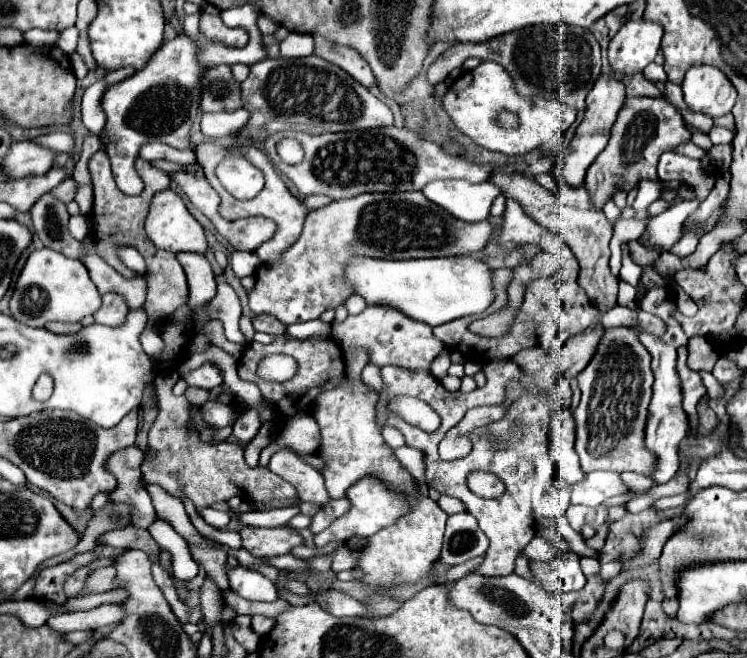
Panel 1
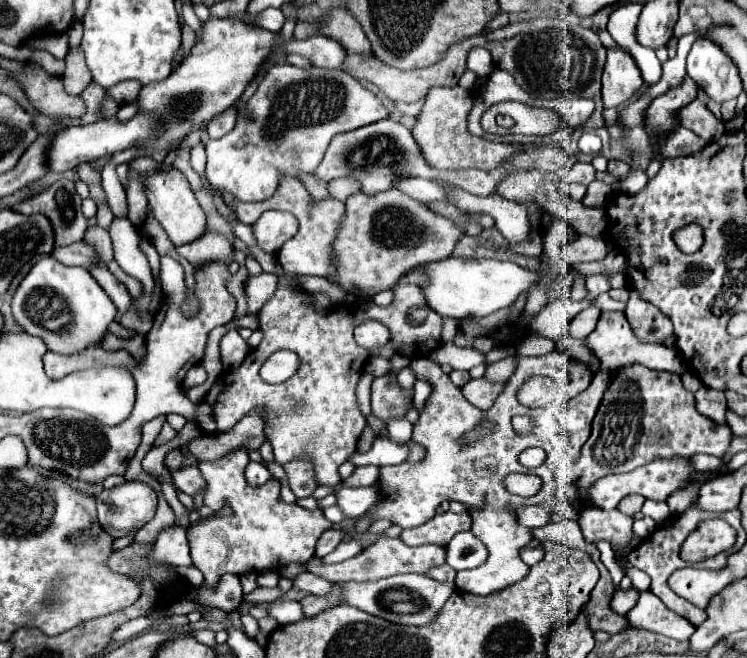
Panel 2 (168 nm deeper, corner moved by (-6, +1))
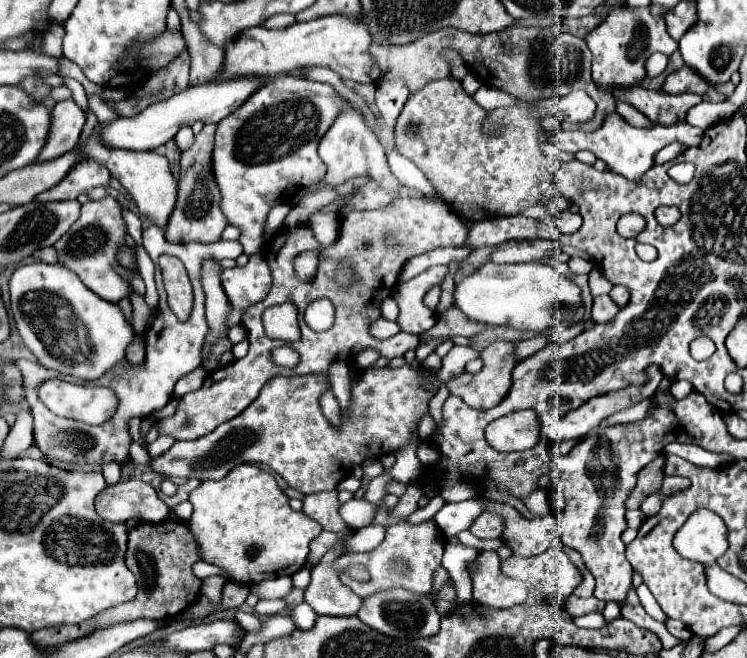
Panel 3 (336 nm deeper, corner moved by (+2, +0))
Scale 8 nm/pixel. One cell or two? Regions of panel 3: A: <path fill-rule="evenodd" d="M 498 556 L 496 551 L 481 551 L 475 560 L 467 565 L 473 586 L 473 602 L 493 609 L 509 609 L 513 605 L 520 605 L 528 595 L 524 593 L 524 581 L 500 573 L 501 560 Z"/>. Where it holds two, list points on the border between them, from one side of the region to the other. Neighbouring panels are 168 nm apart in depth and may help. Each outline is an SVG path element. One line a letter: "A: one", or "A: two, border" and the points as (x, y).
A: one

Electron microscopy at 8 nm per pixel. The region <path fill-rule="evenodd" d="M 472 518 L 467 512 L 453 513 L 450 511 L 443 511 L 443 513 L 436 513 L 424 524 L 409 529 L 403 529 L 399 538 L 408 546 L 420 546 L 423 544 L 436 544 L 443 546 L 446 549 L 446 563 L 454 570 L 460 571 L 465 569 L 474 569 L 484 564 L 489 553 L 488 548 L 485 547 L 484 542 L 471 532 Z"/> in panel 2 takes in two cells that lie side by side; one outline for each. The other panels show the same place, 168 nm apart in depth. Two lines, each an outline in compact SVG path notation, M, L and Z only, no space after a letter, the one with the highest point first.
M443 511L443 513L436 513L420 526L403 529L399 538L404 541L404 544L412 547L436 544L446 548L457 532L471 529L471 524L472 518L468 511L464 513Z
M471 529L457 532L445 549L446 563L457 571L477 568L489 556L488 548Z

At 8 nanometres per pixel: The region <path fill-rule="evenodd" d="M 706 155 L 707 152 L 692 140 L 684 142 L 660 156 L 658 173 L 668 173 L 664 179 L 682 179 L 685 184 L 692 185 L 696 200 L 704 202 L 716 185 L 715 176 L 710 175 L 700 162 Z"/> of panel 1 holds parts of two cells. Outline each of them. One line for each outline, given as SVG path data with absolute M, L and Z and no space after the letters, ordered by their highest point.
M692 140L684 142L684 144L678 145L673 149L673 153L678 155L684 155L692 159L701 160L704 159L707 155L707 152L701 147L697 147Z
M667 151L660 156L658 173L668 173L664 179L682 179L685 184L692 185L698 202L704 202L716 185L715 176L702 167L700 160L678 155L673 151Z

